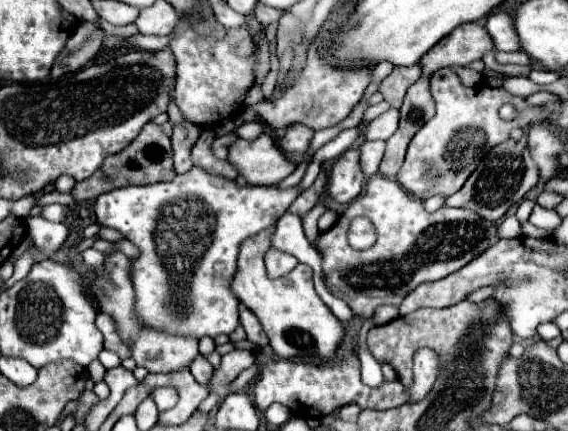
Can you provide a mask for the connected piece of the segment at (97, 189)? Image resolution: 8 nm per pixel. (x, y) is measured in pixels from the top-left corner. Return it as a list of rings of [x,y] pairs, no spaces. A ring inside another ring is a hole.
[[[146,123],[144,129],[138,133],[138,137],[124,151],[108,155],[104,163],[88,179],[76,183],[72,189],[72,197],[76,199],[76,203],[90,203],[98,195],[112,191],[112,189],[120,189],[126,185],[150,185],[150,183],[160,183],[160,181],[172,181],[174,177],[176,173],[174,173],[170,137],[164,133],[162,125]]]

